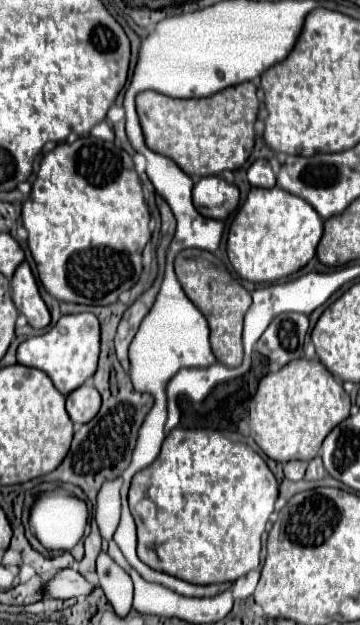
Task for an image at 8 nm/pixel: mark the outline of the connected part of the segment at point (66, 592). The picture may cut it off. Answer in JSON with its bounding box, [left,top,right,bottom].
[41,569,93,599]

